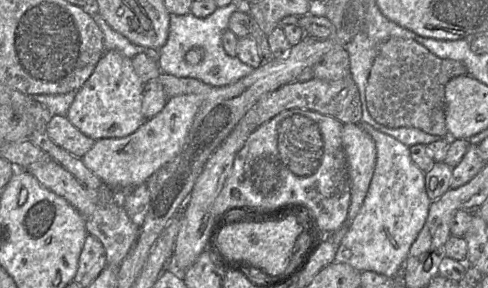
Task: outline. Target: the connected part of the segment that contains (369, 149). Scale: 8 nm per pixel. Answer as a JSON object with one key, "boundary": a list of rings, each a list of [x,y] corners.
{"boundary":[[[346,123],[341,131],[350,182],[351,201],[347,222],[357,216],[373,176],[376,163],[376,145],[372,137],[358,124]]]}

